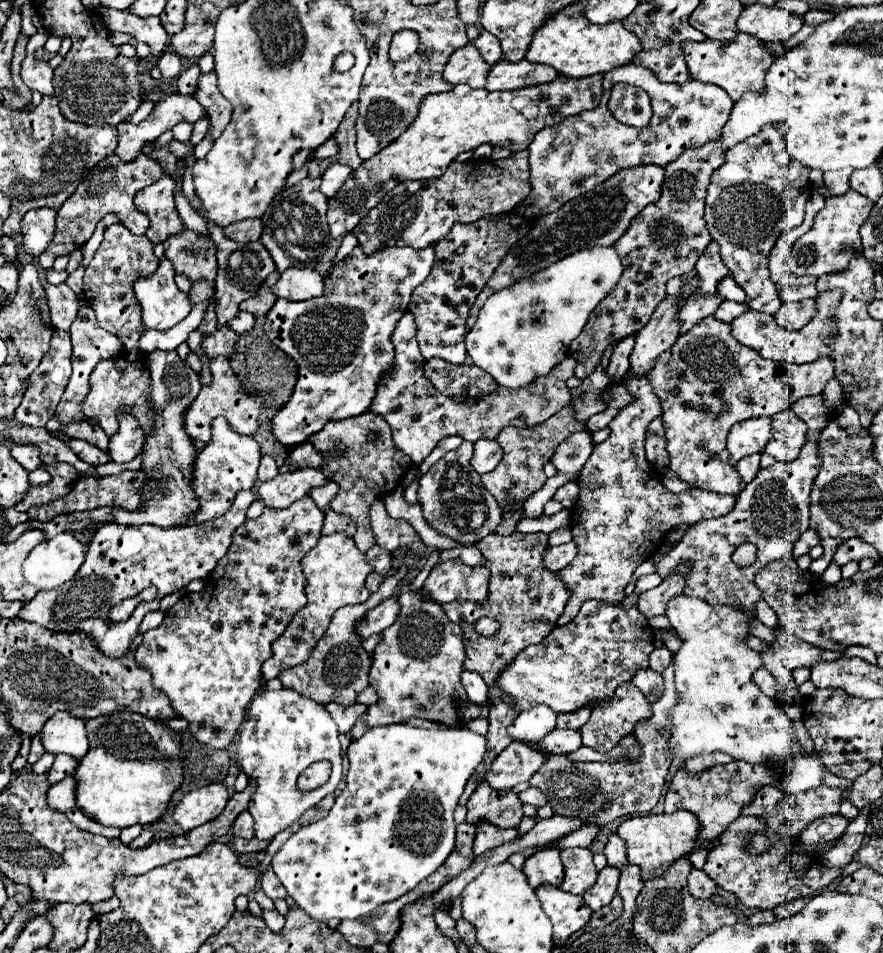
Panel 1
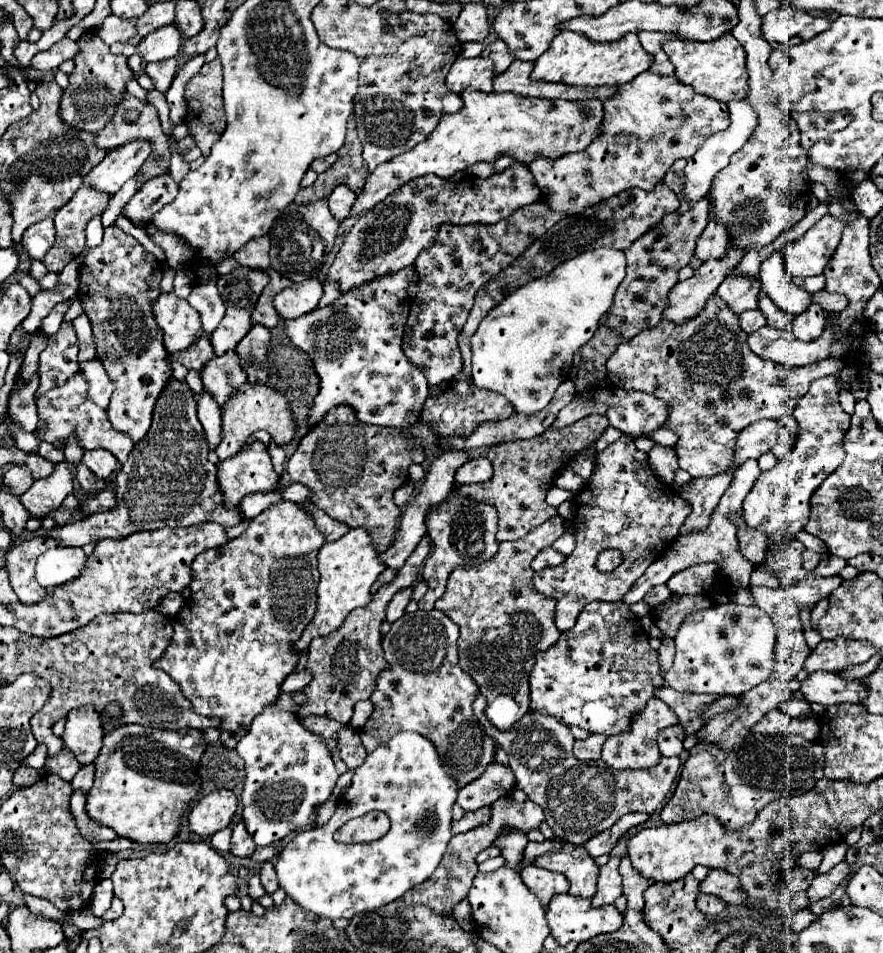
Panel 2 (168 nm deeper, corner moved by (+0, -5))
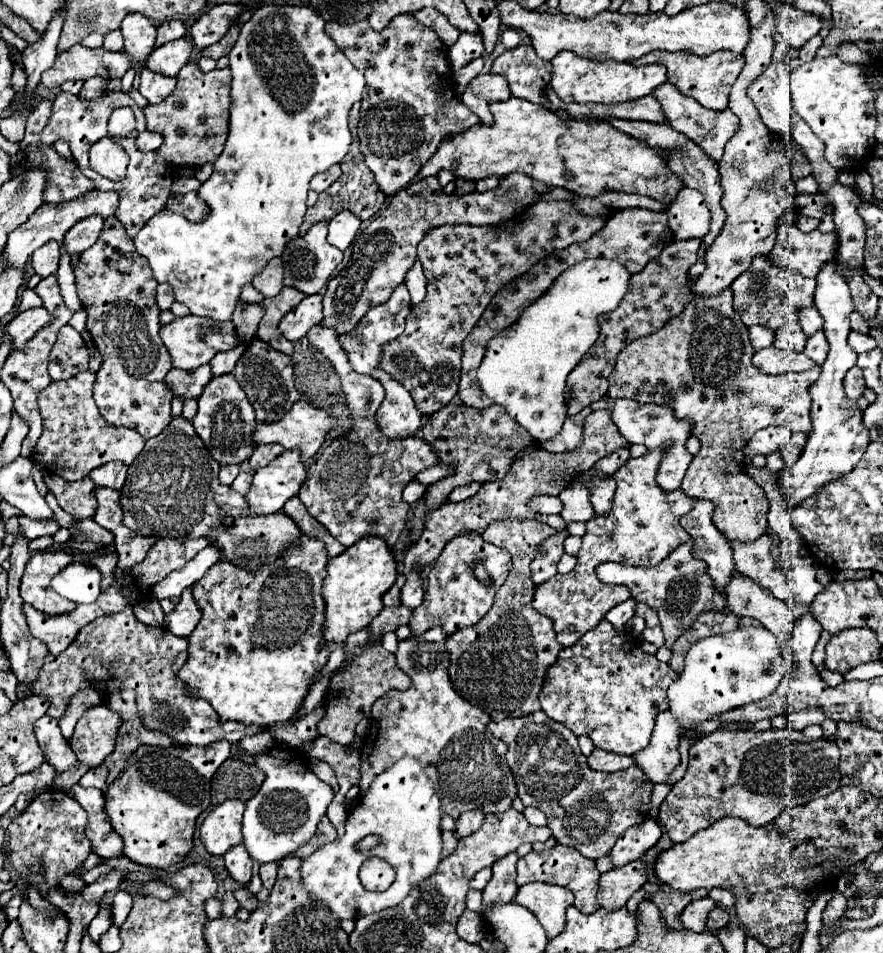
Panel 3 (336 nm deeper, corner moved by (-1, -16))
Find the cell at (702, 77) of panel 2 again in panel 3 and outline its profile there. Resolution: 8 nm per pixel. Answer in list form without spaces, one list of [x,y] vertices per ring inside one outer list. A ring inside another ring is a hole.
[[[658,50],[658,52],[646,54],[638,60],[632,60],[632,64],[656,64],[656,62],[664,64],[668,68],[668,72],[666,72],[668,82],[674,84],[684,96],[692,96],[704,108],[724,110],[728,106],[730,86],[734,84],[734,80],[738,78],[738,74],[744,66],[744,56],[734,54],[734,52],[716,52],[716,54],[710,54],[710,56],[694,56],[690,52],[670,54],[670,52]]]

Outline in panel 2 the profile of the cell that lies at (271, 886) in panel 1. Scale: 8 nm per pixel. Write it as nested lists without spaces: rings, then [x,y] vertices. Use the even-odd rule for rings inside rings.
[[[265,861],[261,865],[261,871],[259,871],[259,877],[261,877],[261,883],[265,887],[267,893],[273,893],[279,889],[279,881],[277,881],[277,873],[275,873],[275,865],[271,861]]]

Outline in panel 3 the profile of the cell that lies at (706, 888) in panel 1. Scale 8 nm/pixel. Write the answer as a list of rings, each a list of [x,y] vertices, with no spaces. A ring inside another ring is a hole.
[[[716,906],[716,908],[708,914],[706,930],[708,930],[708,932],[718,932],[718,930],[726,928],[726,924],[728,924],[728,912],[726,912],[726,908]]]

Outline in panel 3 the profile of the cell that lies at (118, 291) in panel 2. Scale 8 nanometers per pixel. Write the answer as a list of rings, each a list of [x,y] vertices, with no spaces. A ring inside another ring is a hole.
[[[116,216],[104,220],[100,238],[80,254],[74,274],[80,302],[88,312],[86,328],[102,356],[102,366],[94,382],[94,400],[104,420],[114,426],[132,428],[146,440],[158,436],[172,420],[172,396],[170,388],[166,388],[166,374],[172,370],[172,360],[158,336],[160,308],[154,300],[158,282]]]

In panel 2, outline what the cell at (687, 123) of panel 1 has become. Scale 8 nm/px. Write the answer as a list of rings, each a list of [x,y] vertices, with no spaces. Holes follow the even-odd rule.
[[[645,71],[629,81],[629,85],[623,85],[613,101],[605,101],[603,105],[605,119],[601,135],[589,149],[561,157],[561,161],[537,157],[537,161],[529,163],[529,171],[541,189],[541,201],[555,211],[581,213],[631,187],[653,191],[655,185],[663,183],[665,171],[677,159],[691,157],[707,137],[729,125],[727,103],[693,93],[675,75]]]

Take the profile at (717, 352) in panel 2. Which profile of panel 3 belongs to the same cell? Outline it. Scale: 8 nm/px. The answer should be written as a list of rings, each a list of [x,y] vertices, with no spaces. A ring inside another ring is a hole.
[[[724,290],[720,296],[694,298],[686,304],[684,312],[672,318],[660,332],[630,342],[616,360],[616,368],[608,377],[607,395],[612,398],[632,398],[638,402],[654,402],[670,406],[680,420],[692,424],[692,436],[700,440],[700,450],[694,454],[682,490],[692,498],[706,498],[714,502],[716,512],[712,516],[714,526],[728,536],[728,540],[754,542],[768,530],[766,514],[768,500],[762,488],[746,476],[742,448],[754,436],[756,430],[766,426],[784,426],[790,432],[810,432],[810,394],[808,388],[820,374],[820,368],[812,368],[800,374],[764,374],[752,364],[754,348],[748,340],[748,328],[732,308],[732,290]]]

